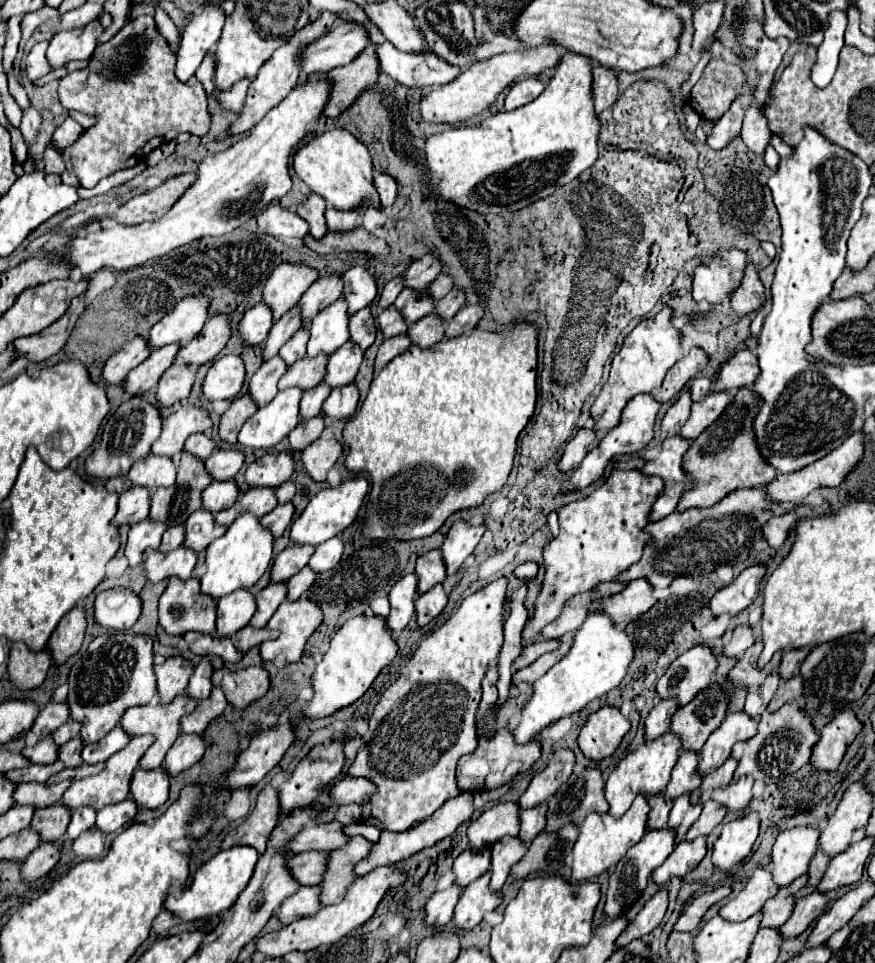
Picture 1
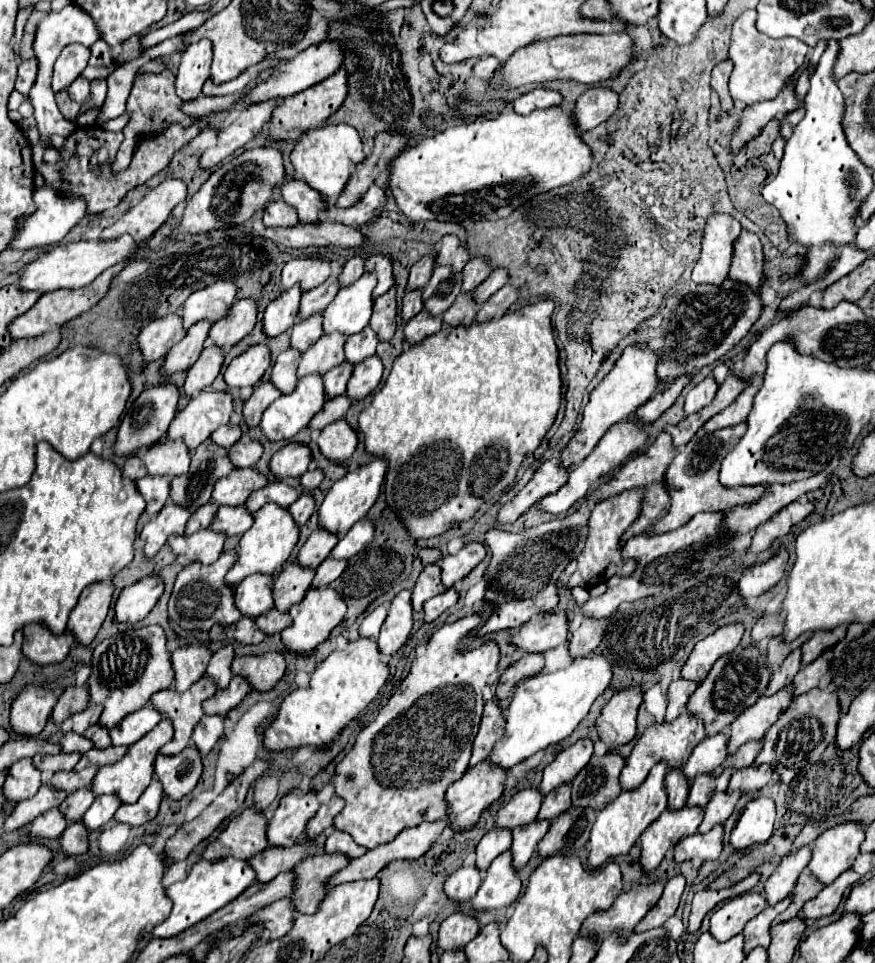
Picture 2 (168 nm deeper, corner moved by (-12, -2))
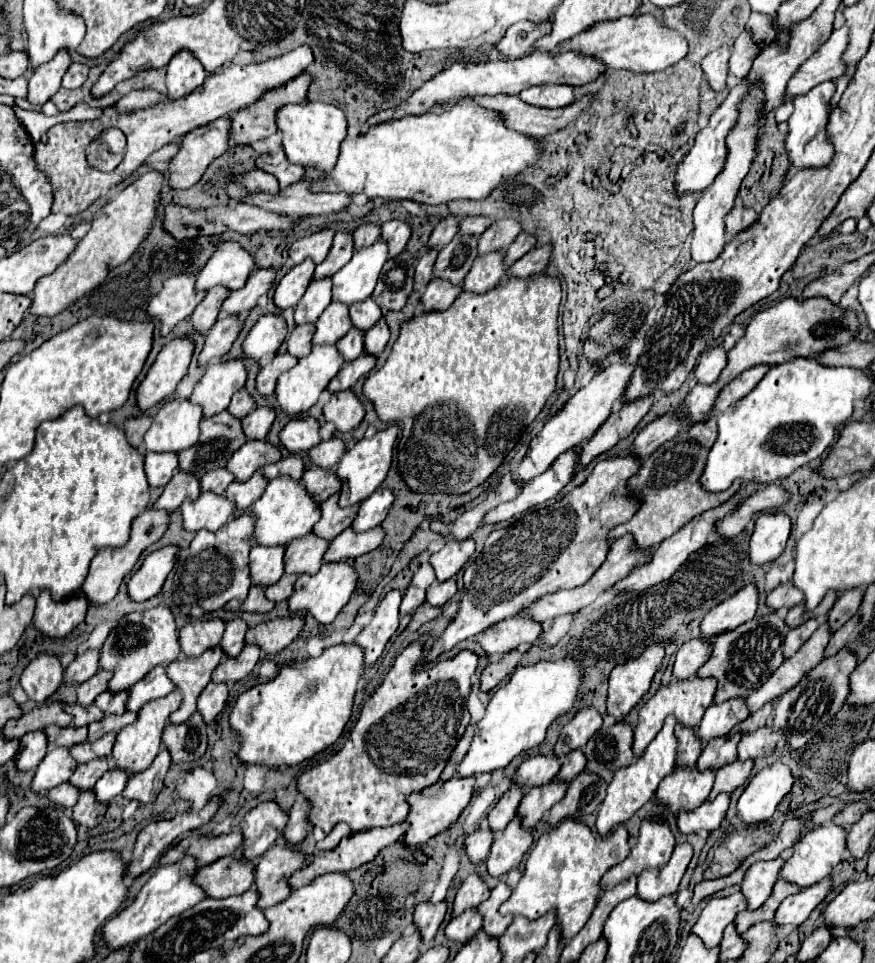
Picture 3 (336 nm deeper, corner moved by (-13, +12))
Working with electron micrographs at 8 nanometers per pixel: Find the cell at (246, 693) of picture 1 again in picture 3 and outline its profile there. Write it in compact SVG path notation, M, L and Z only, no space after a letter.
M278 618L260 624L246 632L246 644L260 646L264 654L278 654L292 644L292 640L302 630L302 624L302 618Z

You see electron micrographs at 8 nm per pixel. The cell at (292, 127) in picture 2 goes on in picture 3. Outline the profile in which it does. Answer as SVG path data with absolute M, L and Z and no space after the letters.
M296 76L288 84L266 92L256 104L238 110L232 118L232 134L238 144L254 144L266 136L278 132L276 112L286 104L302 104L306 102L306 92L310 84L310 76Z

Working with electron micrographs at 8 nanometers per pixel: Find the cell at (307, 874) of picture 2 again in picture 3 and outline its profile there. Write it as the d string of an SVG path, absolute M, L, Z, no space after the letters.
M272 846L264 856L260 856L256 864L256 886L260 892L258 906L264 910L284 902L292 892L292 886L288 884L292 872L306 864L308 856L302 850L288 846Z

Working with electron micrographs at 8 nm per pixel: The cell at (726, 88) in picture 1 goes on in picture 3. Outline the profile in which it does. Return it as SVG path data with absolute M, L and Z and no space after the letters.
M722 46L722 48L714 50L714 52L710 52L702 60L702 70L704 70L712 90L716 90L716 92L722 92L726 88L728 58L730 58L730 50L728 50L728 46Z

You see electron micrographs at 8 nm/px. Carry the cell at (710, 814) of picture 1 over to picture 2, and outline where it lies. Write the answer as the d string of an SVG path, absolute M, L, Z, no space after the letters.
M739 790L713 794L713 798L705 806L705 818L699 826L699 832L707 832L707 830L711 830L711 826L723 824L731 816L731 812L733 812L739 798L741 798Z

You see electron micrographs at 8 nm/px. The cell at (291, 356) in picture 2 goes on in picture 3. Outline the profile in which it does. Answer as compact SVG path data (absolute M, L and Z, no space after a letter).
M302 324L302 326L296 326L290 336L288 336L288 354L290 356L296 356L298 360L308 356L312 344L312 334L314 334L314 324Z

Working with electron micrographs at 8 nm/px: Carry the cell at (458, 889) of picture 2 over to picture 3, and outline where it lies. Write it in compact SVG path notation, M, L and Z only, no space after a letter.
M480 826L476 832L466 836L464 852L466 852L466 856L470 858L472 864L480 864L480 862L484 862L488 858L492 840L494 840L494 834L486 826Z

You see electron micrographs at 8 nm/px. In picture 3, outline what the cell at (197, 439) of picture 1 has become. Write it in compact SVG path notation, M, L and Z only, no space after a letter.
M242 388L240 392L236 392L232 396L232 402L228 406L228 414L236 416L238 420L242 420L250 410L254 410L254 400L248 396L248 392Z

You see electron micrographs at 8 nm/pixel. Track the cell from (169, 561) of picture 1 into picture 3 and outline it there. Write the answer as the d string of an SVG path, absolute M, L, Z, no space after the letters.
M202 492L196 502L186 500L182 504L182 526L186 532L220 530L232 516L234 504L212 492Z

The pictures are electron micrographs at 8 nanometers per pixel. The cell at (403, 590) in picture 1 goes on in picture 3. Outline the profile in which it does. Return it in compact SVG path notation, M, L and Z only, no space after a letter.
M390 590L386 598L380 602L380 606L376 606L376 614L372 622L356 636L356 644L360 644L364 650L366 666L374 664L380 658L388 640L398 630L400 602L402 602L402 592Z

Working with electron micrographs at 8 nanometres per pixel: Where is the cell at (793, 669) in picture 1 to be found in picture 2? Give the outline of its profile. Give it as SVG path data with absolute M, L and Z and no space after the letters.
M837 626L833 630L827 632L815 632L805 644L803 644L803 664L811 664L819 654L823 654L825 650L833 648L837 642L841 642L845 638L847 626Z

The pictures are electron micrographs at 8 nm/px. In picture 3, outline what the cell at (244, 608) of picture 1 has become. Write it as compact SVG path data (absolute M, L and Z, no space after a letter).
M254 546L250 550L250 580L254 586L272 586L284 574L284 548L262 548Z

